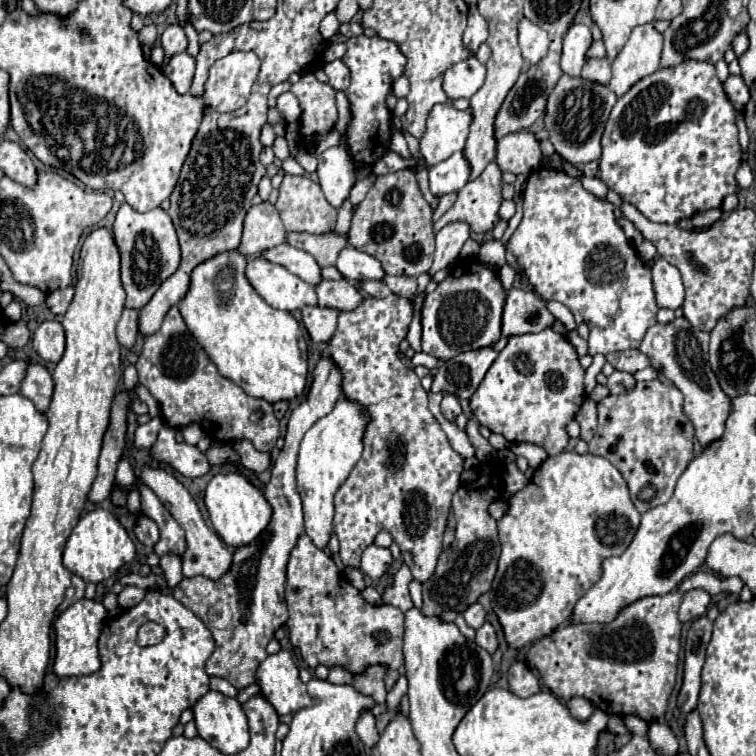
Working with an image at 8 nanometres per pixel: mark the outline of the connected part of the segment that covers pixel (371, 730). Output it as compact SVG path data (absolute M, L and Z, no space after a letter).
M359 720L357 722L357 726L355 726L355 730L357 730L357 734L361 736L361 740L365 742L365 746L373 746L373 744L377 744L377 740L379 740L379 730L377 730L377 726L375 726L375 720Z

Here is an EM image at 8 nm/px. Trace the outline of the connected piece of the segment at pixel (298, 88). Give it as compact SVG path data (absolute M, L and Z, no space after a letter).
M301 74L301 80L291 86L291 92L299 98L303 108L299 118L301 142L307 144L317 132L329 132L337 120L335 108L335 90L329 84L323 84L315 74Z

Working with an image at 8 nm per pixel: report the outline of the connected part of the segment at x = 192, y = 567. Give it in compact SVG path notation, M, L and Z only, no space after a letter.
M143 468L143 482L159 496L163 506L171 512L171 516L179 522L179 526L185 530L187 536L187 550L183 554L183 576L205 576L211 580L219 580L227 570L229 564L233 562L233 552L225 546L225 542L217 536L215 530L211 530L205 522L203 516L191 498L191 494L183 488L181 482L177 482L171 474L167 474L161 468Z

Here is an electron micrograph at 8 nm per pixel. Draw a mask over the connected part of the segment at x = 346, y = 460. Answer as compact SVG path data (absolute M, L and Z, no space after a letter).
M341 398L335 404L333 412L315 422L301 440L297 462L297 490L303 500L305 534L313 540L317 548L325 548L333 532L333 496L361 458L361 436L365 432L365 424L367 418L363 416L361 406L347 398Z

